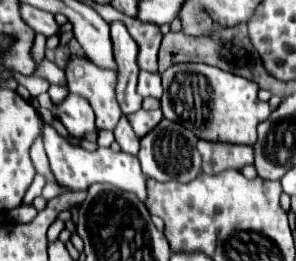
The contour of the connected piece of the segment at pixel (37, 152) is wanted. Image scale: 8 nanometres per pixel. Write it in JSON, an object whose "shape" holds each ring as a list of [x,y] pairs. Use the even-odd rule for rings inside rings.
{"shape":[[[41,138],[35,140],[35,144],[31,146],[31,160],[33,160],[33,164],[35,164],[35,168],[37,168],[39,174],[43,174],[49,182],[55,180],[53,174],[49,172],[49,162],[47,162],[47,154],[45,154],[45,148],[43,148]]]}

